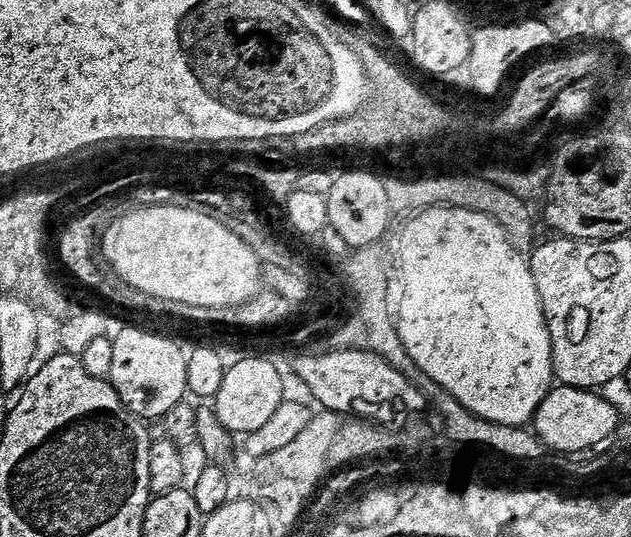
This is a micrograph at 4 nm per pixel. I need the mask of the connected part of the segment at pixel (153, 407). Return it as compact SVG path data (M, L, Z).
M132 324L125 325L113 342L113 364L109 372L112 387L115 388L122 404L141 420L163 419L188 394L186 368L188 354L176 342L139 330Z

